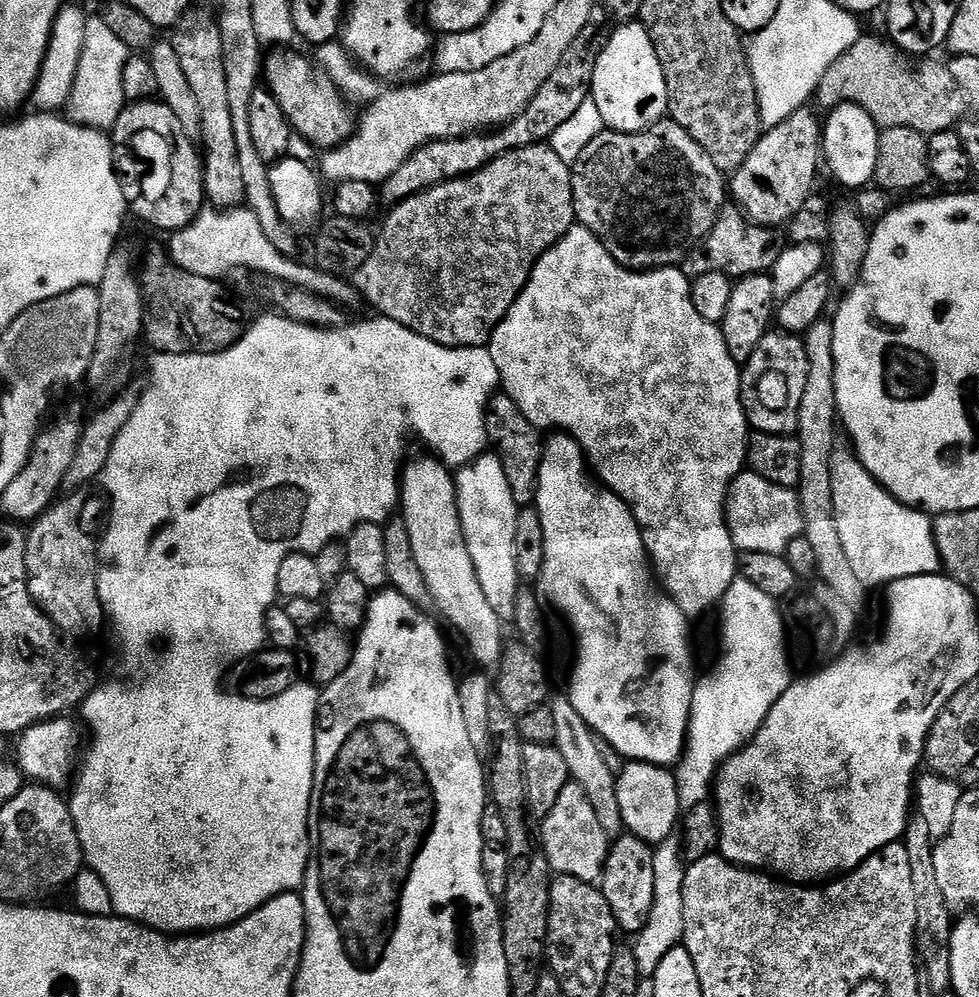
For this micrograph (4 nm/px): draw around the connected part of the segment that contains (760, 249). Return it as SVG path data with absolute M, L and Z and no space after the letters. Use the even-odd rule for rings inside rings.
M725 206L716 215L714 226L707 236L684 257L682 271L692 278L702 274L726 274L730 278L759 276L771 273L774 262L780 257L781 249L772 245L771 227L753 226L736 206Z

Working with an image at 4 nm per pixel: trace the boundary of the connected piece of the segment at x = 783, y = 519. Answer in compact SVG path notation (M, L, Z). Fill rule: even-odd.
M751 470L741 471L740 475L728 487L724 502L724 522L728 526L728 537L741 553L757 552L758 554L774 554L784 556L787 548L795 540L801 539L804 523L800 514L800 498L793 489L779 488L777 484L766 482L764 478Z

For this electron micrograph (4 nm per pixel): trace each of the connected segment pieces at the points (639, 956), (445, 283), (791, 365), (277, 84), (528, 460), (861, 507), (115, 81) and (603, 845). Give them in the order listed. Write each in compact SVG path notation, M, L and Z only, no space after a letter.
M679 839L663 840L655 845L653 851L654 866L654 898L653 909L650 910L648 921L635 937L636 952L633 960L637 973L650 978L656 972L659 962L674 947L681 943L684 936L684 915L682 914L682 886L684 885L685 861L681 856L682 844Z
M547 143L532 144L528 148L514 148L510 152L504 152L477 172L459 176L457 180L446 180L443 184L435 184L424 192L407 196L389 212L392 213L385 218L380 233L375 233L372 249L365 262L350 276L350 283L360 293L361 301L373 308L373 313L396 320L414 334L447 348L485 347L492 339L492 332L510 310L510 306L514 306L514 302L520 297L520 291L526 286L532 267L539 262L542 254L546 254L546 250L553 248L576 224L572 206L572 173L569 165L564 164Z
M769 331L740 374L740 402L749 425L765 436L791 437L798 426L798 406L806 388L806 350L799 335Z
M272 56L269 60L267 57L262 76L264 80L268 79L267 91L275 98L289 129L295 135L297 132L306 143L313 144L319 150L336 148L354 131L353 109L328 76L314 66L309 57L308 60L304 56Z
M496 394L488 402L486 430L491 451L500 460L506 482L510 484L510 494L516 499L517 505L531 505L536 495L536 474L540 469L540 458L544 454L545 441L541 429L534 427L517 410L516 403L509 396Z
M837 455L835 459L831 461L832 517L836 520L836 526L838 528L838 542L842 544L842 550L844 551L846 559L850 562L850 567L854 570L854 574L858 576L858 582L862 582L865 586L873 586L872 584L887 586L891 584L893 580L901 580L902 578L910 578L911 576L926 576L935 573L938 568L938 557L936 555L936 540L932 537L933 521L929 519L925 513L914 508L908 508L906 505L900 503L899 500L893 498L892 495L890 495L881 484L877 483L876 479L862 467L859 460L853 458L851 455L848 456L839 457L839 455Z
M93 23L84 33L84 45L78 62L78 70L74 78L74 84L70 90L70 96L66 105L66 116L74 124L82 128L93 128L95 130L111 130L115 126L116 120L126 107L126 94L122 90L122 70L130 57L130 49L124 45L114 34L110 34L103 24Z
M570 782L562 794L558 794L558 802L554 802L554 810L550 810L550 814L542 821L541 828L544 828L540 832L544 839L542 851L553 873L578 878L590 885L595 885L601 879L610 842L584 791L575 782Z

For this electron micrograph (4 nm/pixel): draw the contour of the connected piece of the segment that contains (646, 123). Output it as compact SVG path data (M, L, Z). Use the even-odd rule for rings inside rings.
M624 22L599 49L592 71L590 99L598 106L605 129L613 132L641 132L669 115L668 87L658 54L644 25Z

